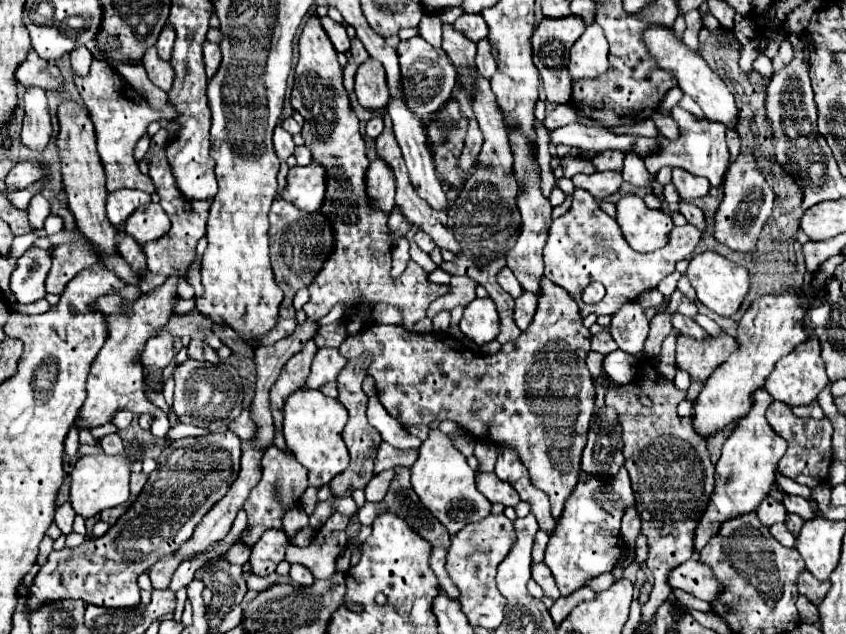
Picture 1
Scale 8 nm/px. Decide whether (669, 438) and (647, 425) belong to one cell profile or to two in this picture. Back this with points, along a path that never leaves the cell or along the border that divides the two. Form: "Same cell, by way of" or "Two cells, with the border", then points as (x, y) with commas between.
Same cell, by way of (654, 439)

